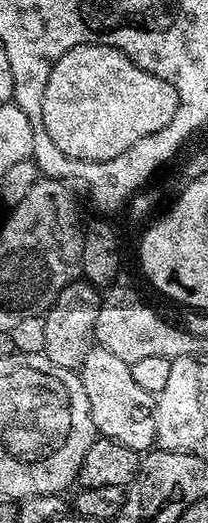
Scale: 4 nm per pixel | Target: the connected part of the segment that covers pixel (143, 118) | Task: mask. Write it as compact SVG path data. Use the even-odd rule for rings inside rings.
M80 44L59 58L48 75L40 125L56 148L82 163L116 160L143 137L157 133L174 118L178 91L169 82L143 70L125 52L110 44Z

